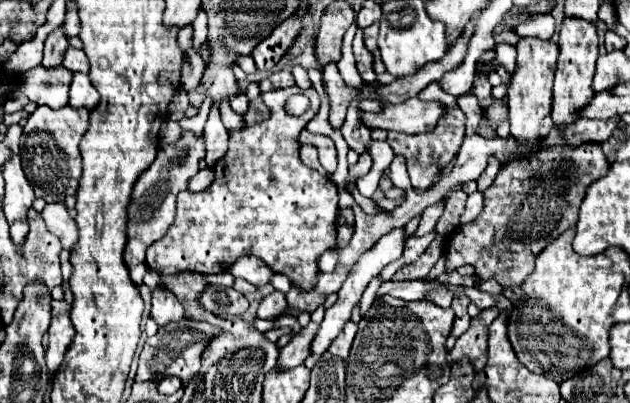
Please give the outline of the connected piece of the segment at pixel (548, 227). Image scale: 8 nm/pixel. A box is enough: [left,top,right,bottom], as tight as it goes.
[447,145,609,289]

